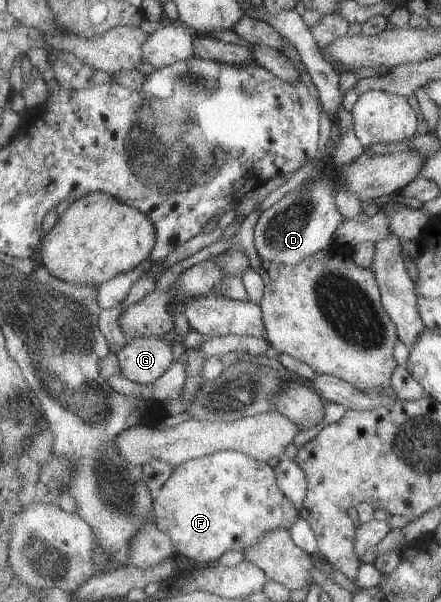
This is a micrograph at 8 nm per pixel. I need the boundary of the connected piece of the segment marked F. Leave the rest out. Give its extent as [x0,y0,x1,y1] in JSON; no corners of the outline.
[154,451,301,565]

